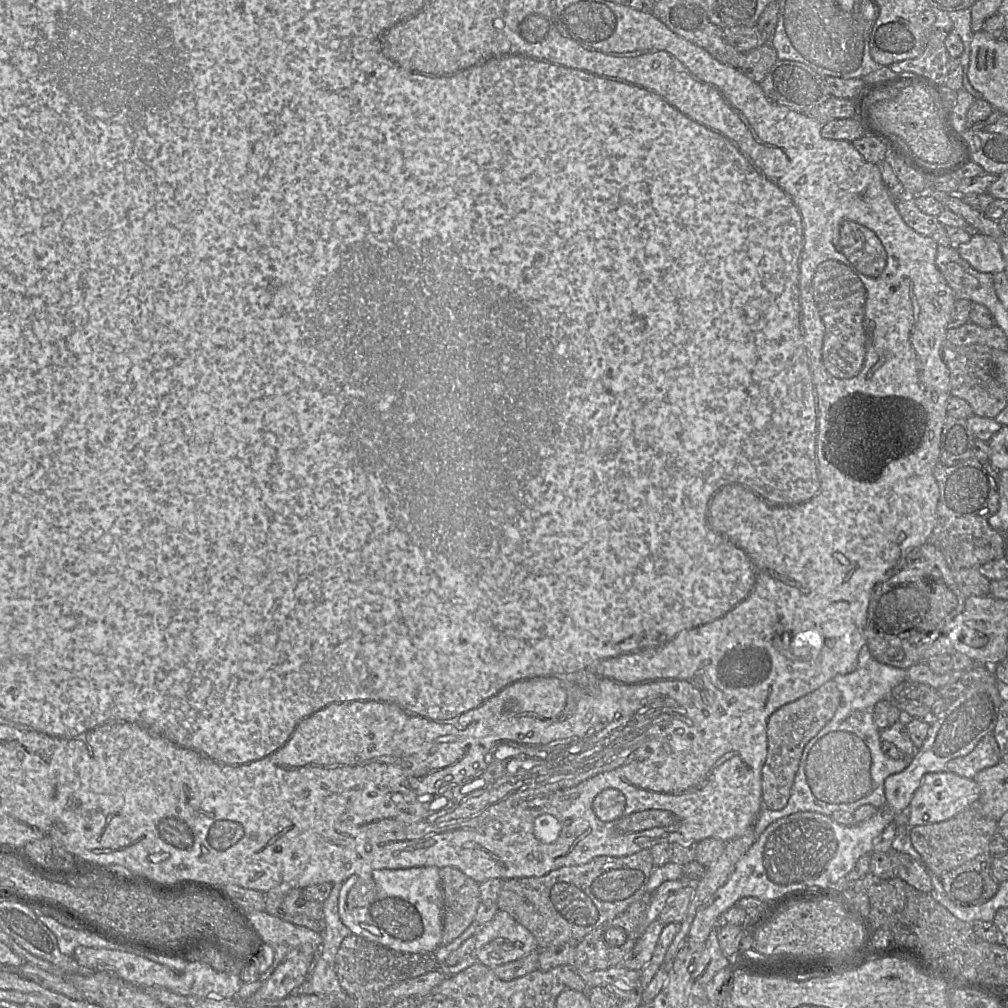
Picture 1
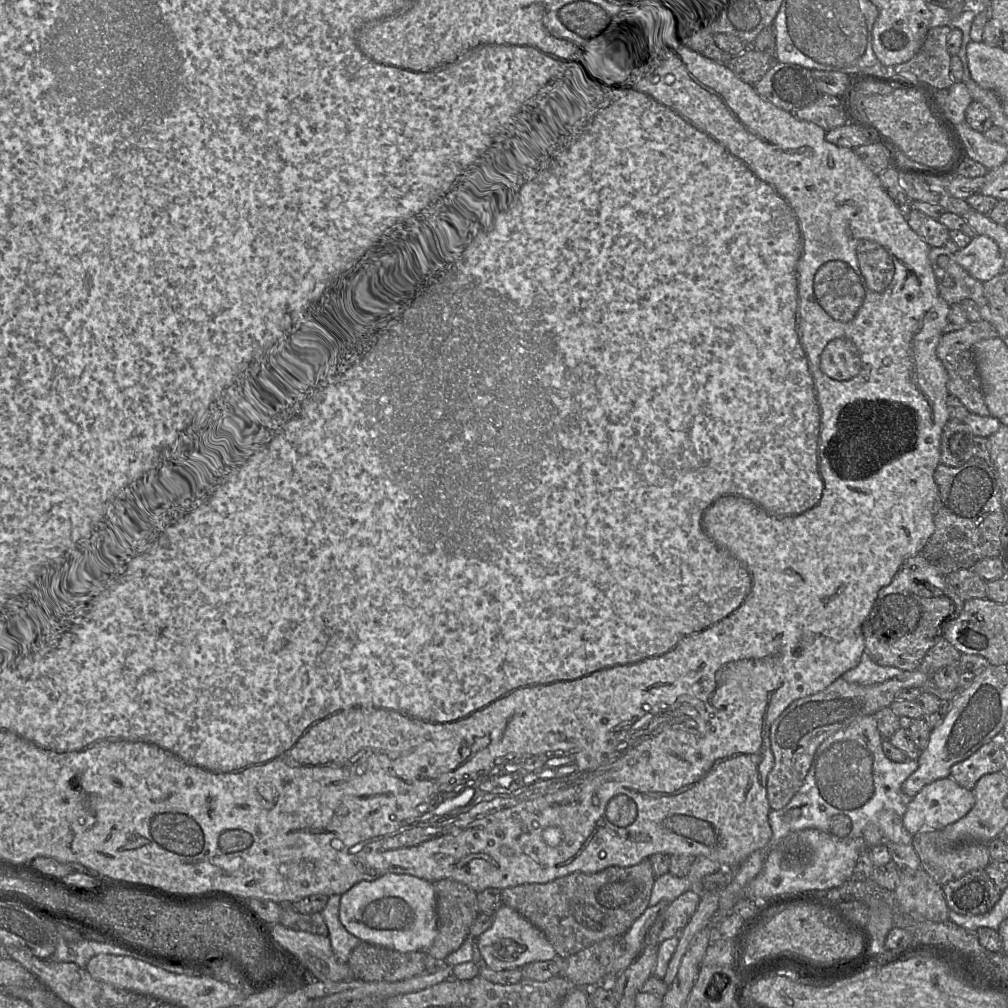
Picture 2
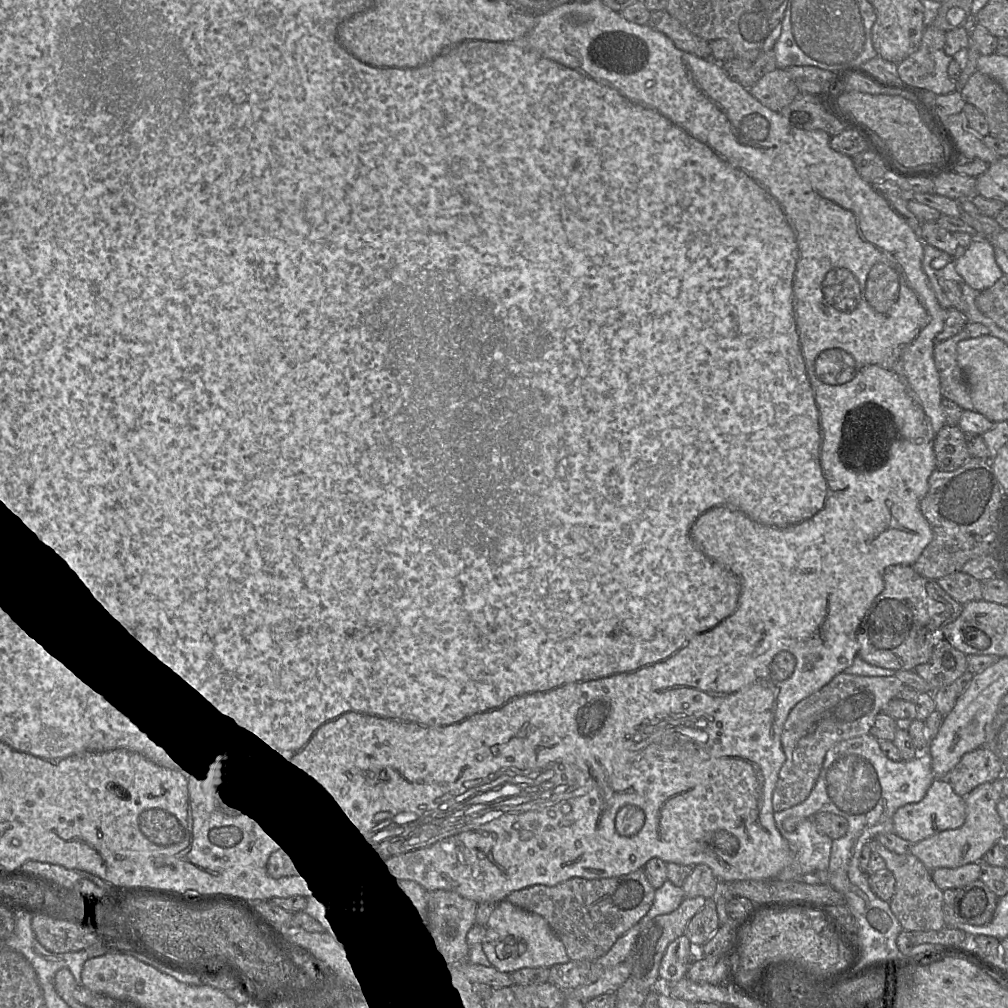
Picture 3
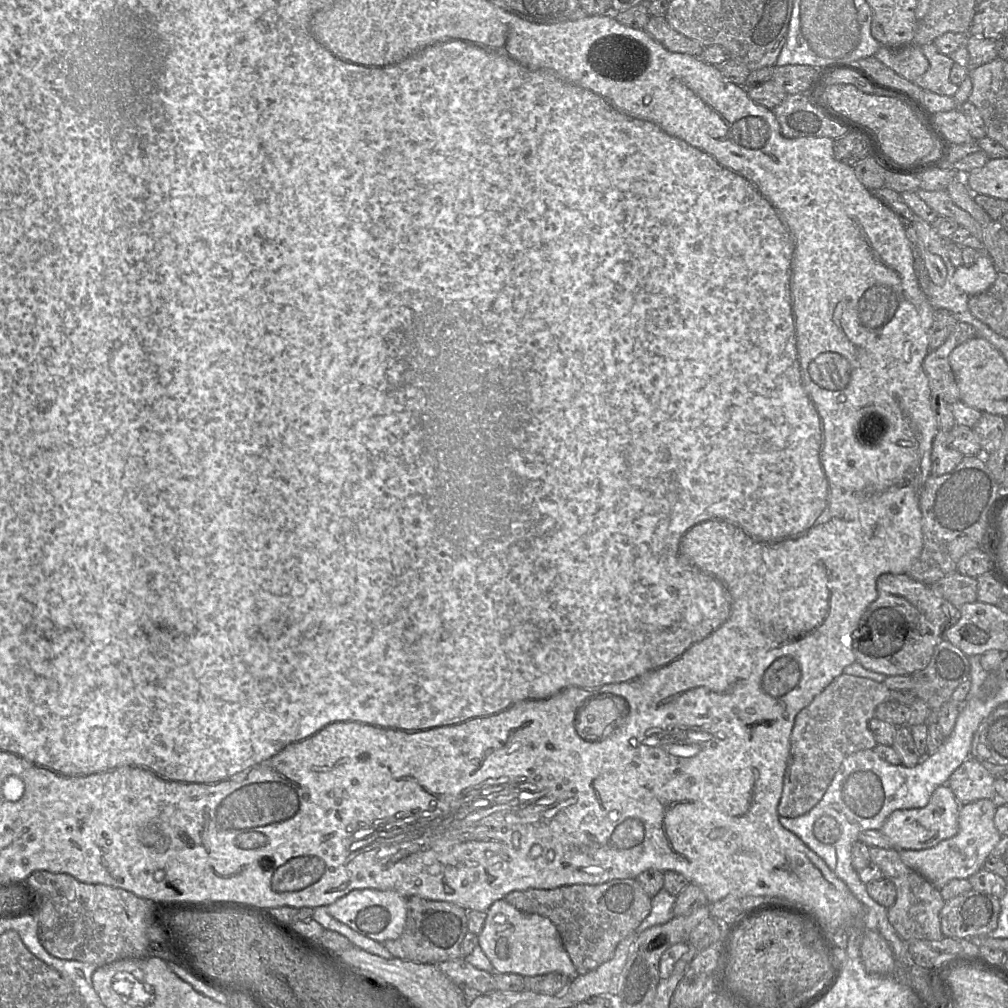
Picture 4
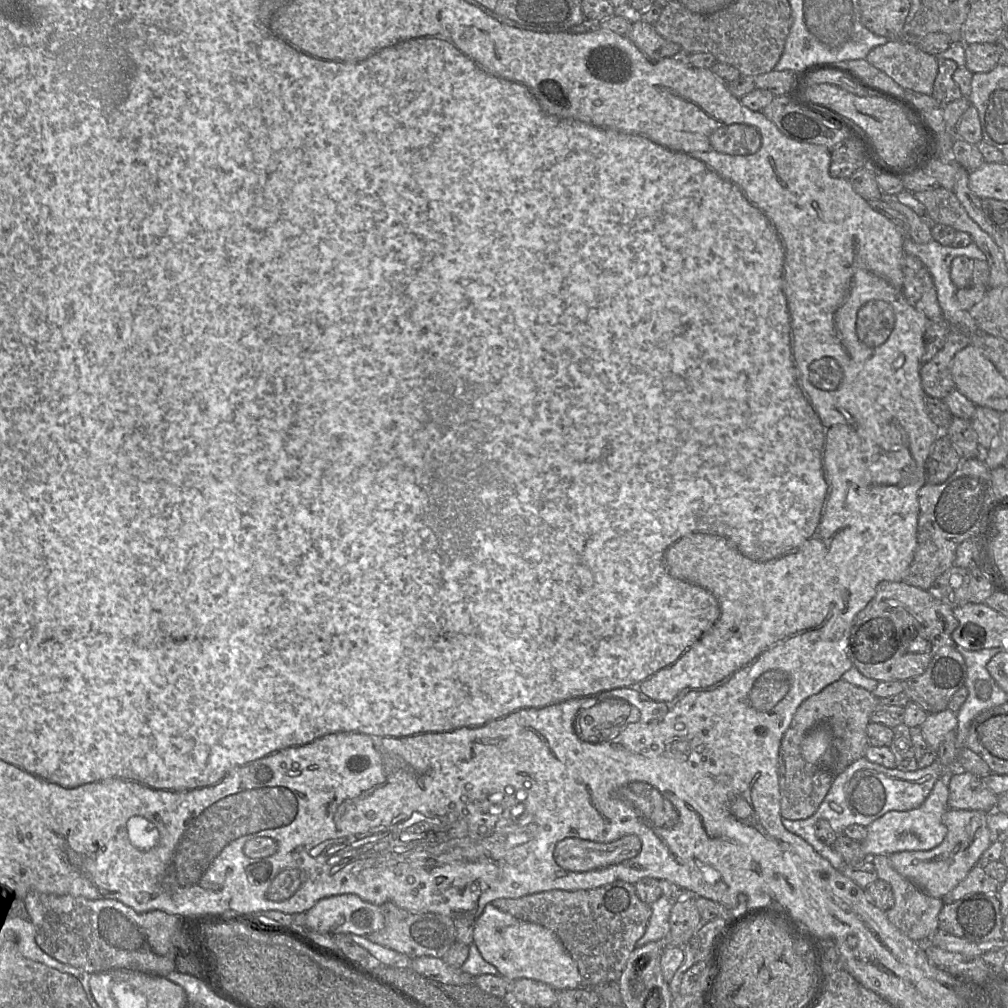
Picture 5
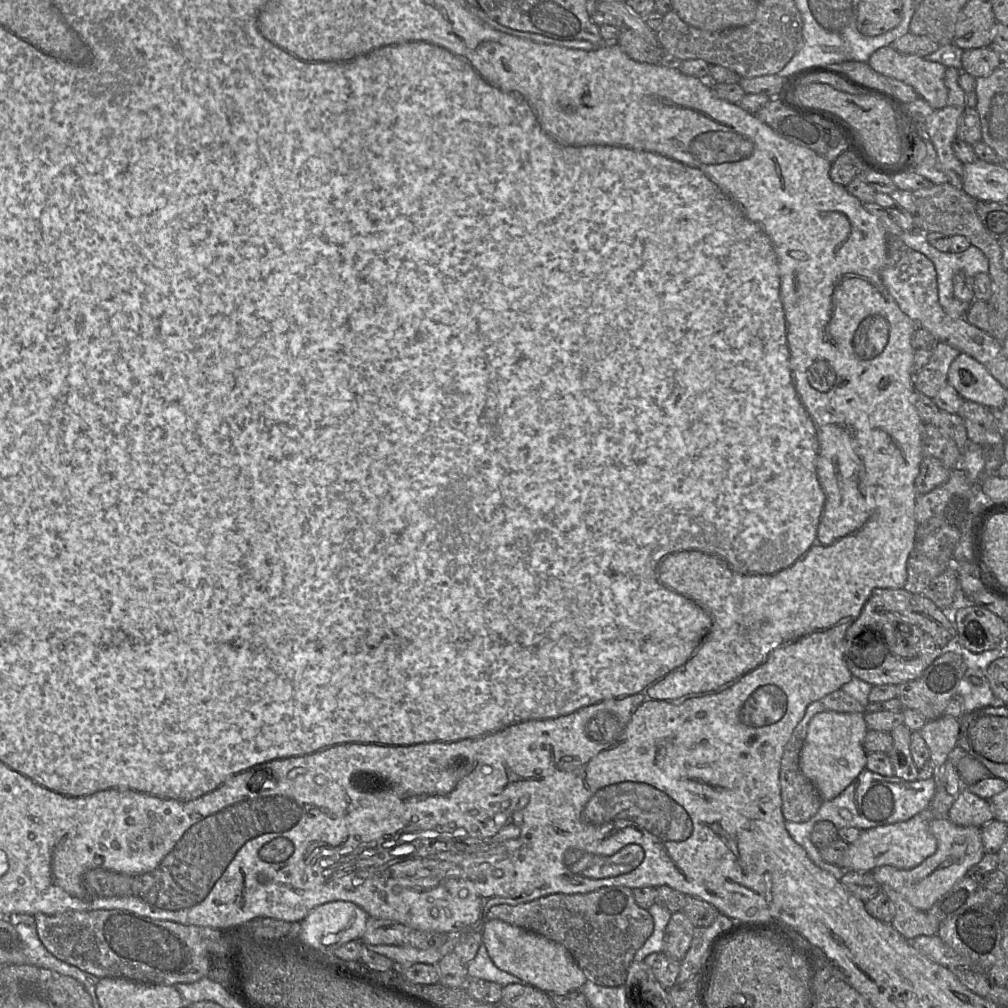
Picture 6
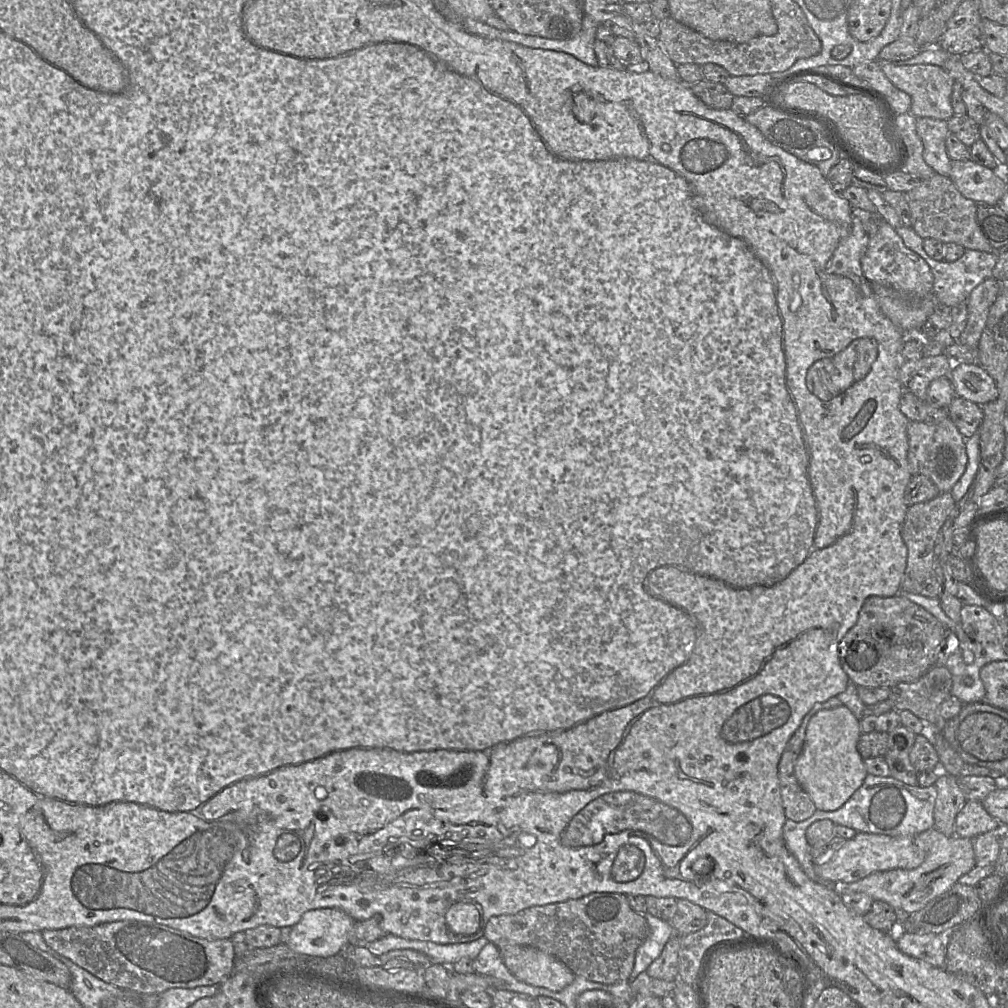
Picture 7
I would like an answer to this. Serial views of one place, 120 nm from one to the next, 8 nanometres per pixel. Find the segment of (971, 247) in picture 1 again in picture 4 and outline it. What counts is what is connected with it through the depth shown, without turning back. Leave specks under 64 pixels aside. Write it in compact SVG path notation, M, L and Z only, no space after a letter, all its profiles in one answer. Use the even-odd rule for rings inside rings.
M978 249L979 254L971 266L961 265L955 268L954 283L969 296L979 294L994 283L997 270L991 258L984 251Z

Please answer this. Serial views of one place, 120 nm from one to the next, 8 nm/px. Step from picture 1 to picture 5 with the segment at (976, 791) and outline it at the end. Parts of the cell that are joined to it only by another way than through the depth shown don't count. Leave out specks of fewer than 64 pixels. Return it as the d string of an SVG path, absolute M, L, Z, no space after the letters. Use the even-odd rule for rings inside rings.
M941 777L920 807L909 811L891 811L875 820L866 827L867 836L861 842L865 854L868 857L890 856L904 851L929 851L940 845L947 835L942 817L948 810L948 796L947 778Z

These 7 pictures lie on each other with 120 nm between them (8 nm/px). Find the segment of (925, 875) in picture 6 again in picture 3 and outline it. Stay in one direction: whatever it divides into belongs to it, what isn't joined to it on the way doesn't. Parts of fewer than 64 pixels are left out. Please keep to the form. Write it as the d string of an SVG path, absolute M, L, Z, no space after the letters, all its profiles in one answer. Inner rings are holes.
M987 782L977 786L965 798L966 818L964 824L957 829L941 831L913 844L910 853L918 858L932 872L938 868L958 868L969 863L980 862L985 853L992 848L1003 835L1005 827L997 812L996 806L1003 797L997 782Z

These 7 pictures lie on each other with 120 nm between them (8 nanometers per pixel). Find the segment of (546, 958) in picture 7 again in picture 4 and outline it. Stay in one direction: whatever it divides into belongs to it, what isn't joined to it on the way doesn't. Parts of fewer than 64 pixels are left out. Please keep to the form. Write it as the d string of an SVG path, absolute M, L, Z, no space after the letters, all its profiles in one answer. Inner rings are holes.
M504 899L494 902L486 914L483 929L478 934L478 946L497 973L525 977L557 972L571 980L577 977L577 970L563 946L561 936L548 918L519 911Z

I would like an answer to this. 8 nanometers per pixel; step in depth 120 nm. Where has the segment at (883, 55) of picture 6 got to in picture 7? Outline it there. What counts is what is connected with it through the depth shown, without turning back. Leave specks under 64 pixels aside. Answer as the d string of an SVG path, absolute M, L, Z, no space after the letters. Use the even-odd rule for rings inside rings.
M879 62L885 76L898 90L911 97L910 113L916 118L933 118L948 121L954 116L951 95L954 79L940 66L900 65L893 62Z

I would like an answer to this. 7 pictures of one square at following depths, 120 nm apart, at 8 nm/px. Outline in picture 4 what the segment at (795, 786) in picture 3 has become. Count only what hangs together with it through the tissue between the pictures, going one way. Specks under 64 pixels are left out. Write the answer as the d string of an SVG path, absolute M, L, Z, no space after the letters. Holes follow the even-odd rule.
M843 673L796 715L790 736L790 754L783 779L783 790L778 805L779 816L795 818L808 813L822 799L846 757L861 750L873 749L877 745L869 728L869 722L875 717L877 706L890 700L890 695L891 690L884 682Z

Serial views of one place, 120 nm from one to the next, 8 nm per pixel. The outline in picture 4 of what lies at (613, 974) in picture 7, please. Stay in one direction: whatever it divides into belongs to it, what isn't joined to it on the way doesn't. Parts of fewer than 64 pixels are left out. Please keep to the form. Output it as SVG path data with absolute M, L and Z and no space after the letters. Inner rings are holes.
M634 878L614 879L598 885L512 891L503 899L519 911L539 914L555 925L578 975L610 960L619 942L641 924L652 908L652 898Z

